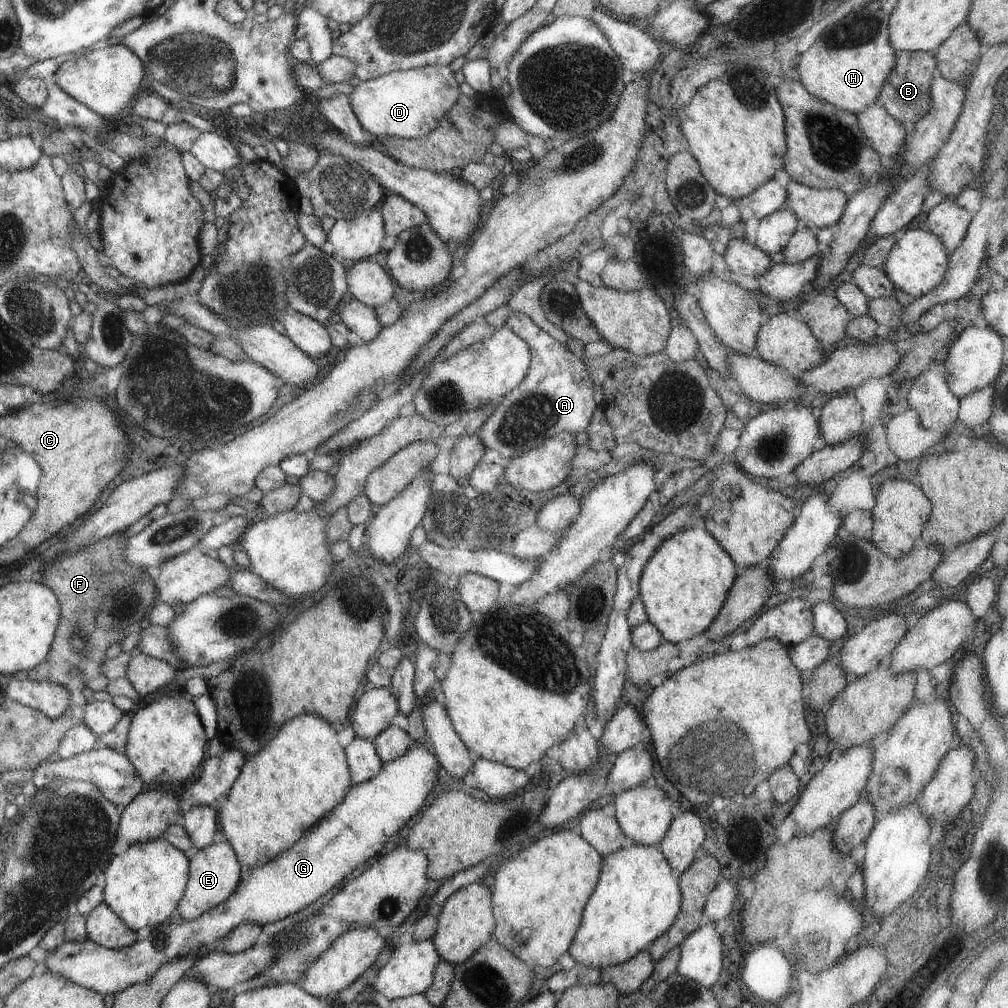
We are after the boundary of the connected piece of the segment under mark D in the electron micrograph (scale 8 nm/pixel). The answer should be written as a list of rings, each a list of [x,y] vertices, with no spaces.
[[[428,65],[390,71],[361,81],[348,94],[348,102],[359,126],[372,136],[415,139],[431,132],[460,95],[448,66]]]

